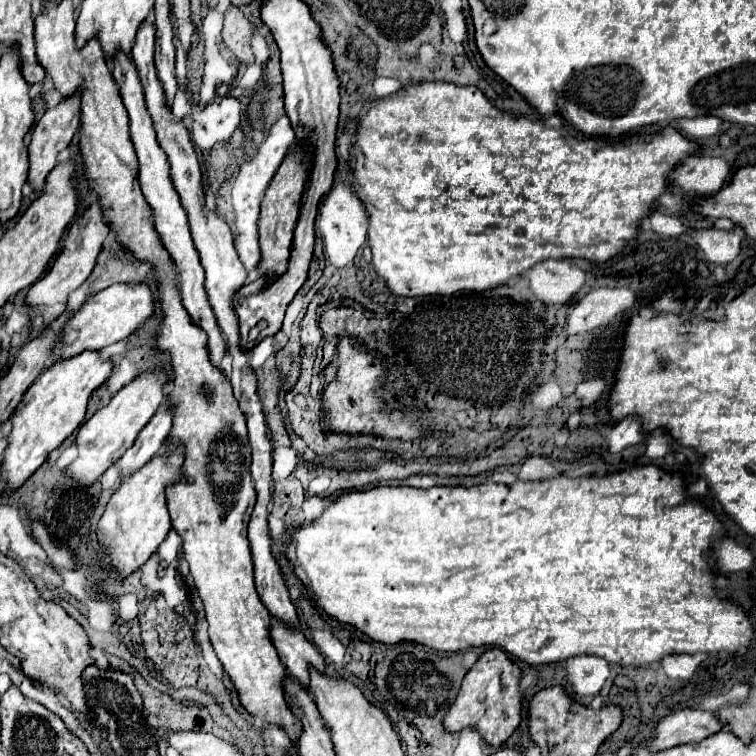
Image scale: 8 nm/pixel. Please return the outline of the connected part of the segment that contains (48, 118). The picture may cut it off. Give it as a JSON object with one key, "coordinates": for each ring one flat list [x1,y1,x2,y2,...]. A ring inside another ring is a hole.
{"coordinates":[[75,94,69,100,61,100,59,106,47,110,41,120,37,122,33,134,31,134,31,142,29,142,29,186,33,188,33,192,41,192,45,186,45,178,47,174,57,166,57,154,61,150,65,150,71,142,71,138,75,136,77,128,79,128,79,96]]}

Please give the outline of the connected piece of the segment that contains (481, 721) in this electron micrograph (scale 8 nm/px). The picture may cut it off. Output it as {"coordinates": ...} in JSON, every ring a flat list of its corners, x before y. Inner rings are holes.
{"coordinates":[[489,648,479,656,475,666,465,674,459,694,443,718,445,730,455,734,465,728,475,728,477,732,481,732,481,738,489,746,493,748,503,746,521,722,519,682,521,682,519,666,511,662,503,650]]}

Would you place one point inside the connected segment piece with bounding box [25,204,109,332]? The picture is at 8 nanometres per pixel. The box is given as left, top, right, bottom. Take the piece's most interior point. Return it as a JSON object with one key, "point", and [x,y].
{"point":[79,249]}

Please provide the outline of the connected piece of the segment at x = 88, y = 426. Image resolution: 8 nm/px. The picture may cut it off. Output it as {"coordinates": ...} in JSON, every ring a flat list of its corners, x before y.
{"coordinates":[[157,370,157,372,147,372,141,374,139,378,135,378,133,382,129,382,127,386,123,386,113,398,111,402,97,410,77,432,75,444,79,448,77,458,65,468,65,476,75,480,79,484,79,488,87,488,91,484,95,484,101,474,123,456,125,450,129,450,135,442,135,438,139,436,139,432,143,430,143,426,147,424,147,420,151,420,151,416,157,412,157,408,161,406,161,402,165,400,163,394,163,386,167,384,167,374]]}

